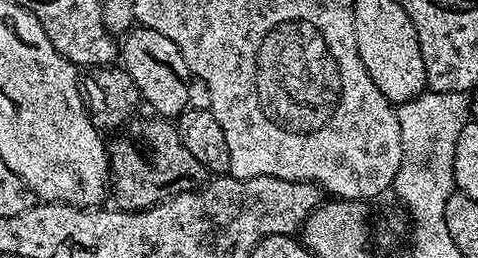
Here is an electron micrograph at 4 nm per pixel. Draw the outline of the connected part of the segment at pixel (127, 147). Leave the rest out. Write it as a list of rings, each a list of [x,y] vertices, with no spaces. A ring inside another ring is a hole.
[[[159,116],[136,117],[114,135],[109,142],[111,167],[110,193],[120,210],[147,210],[179,194],[198,190],[208,181],[209,171],[181,144],[178,129]]]

